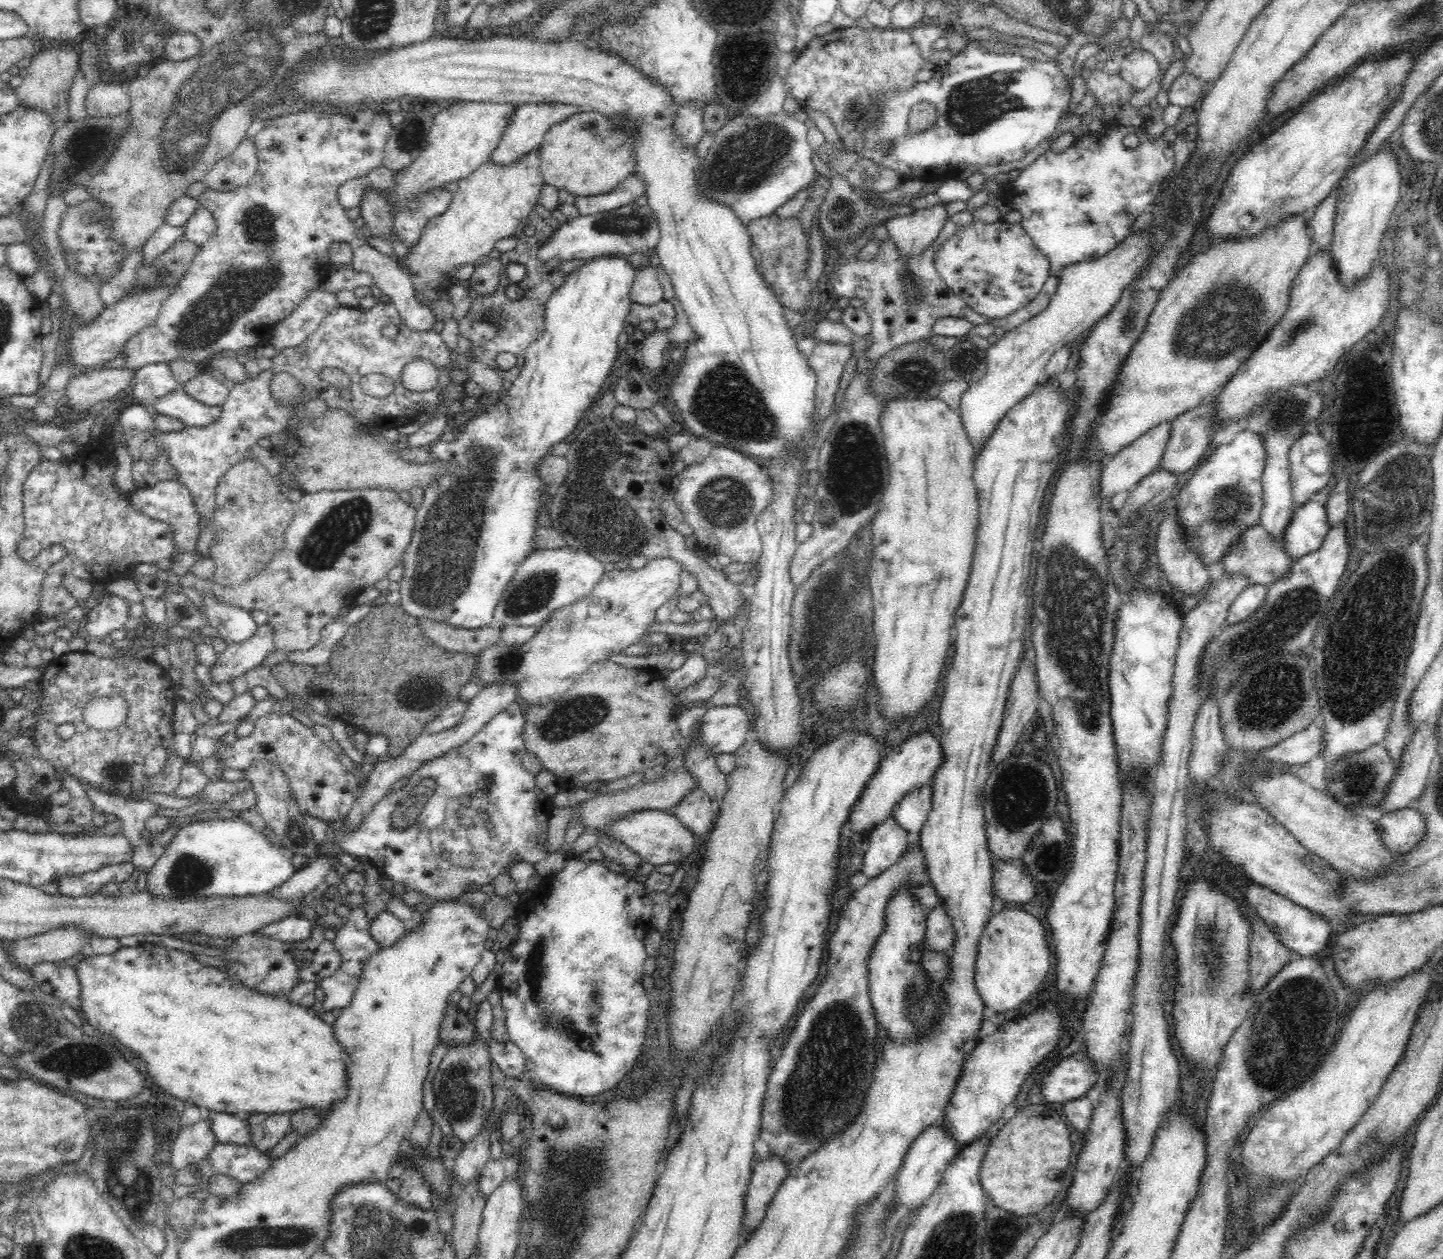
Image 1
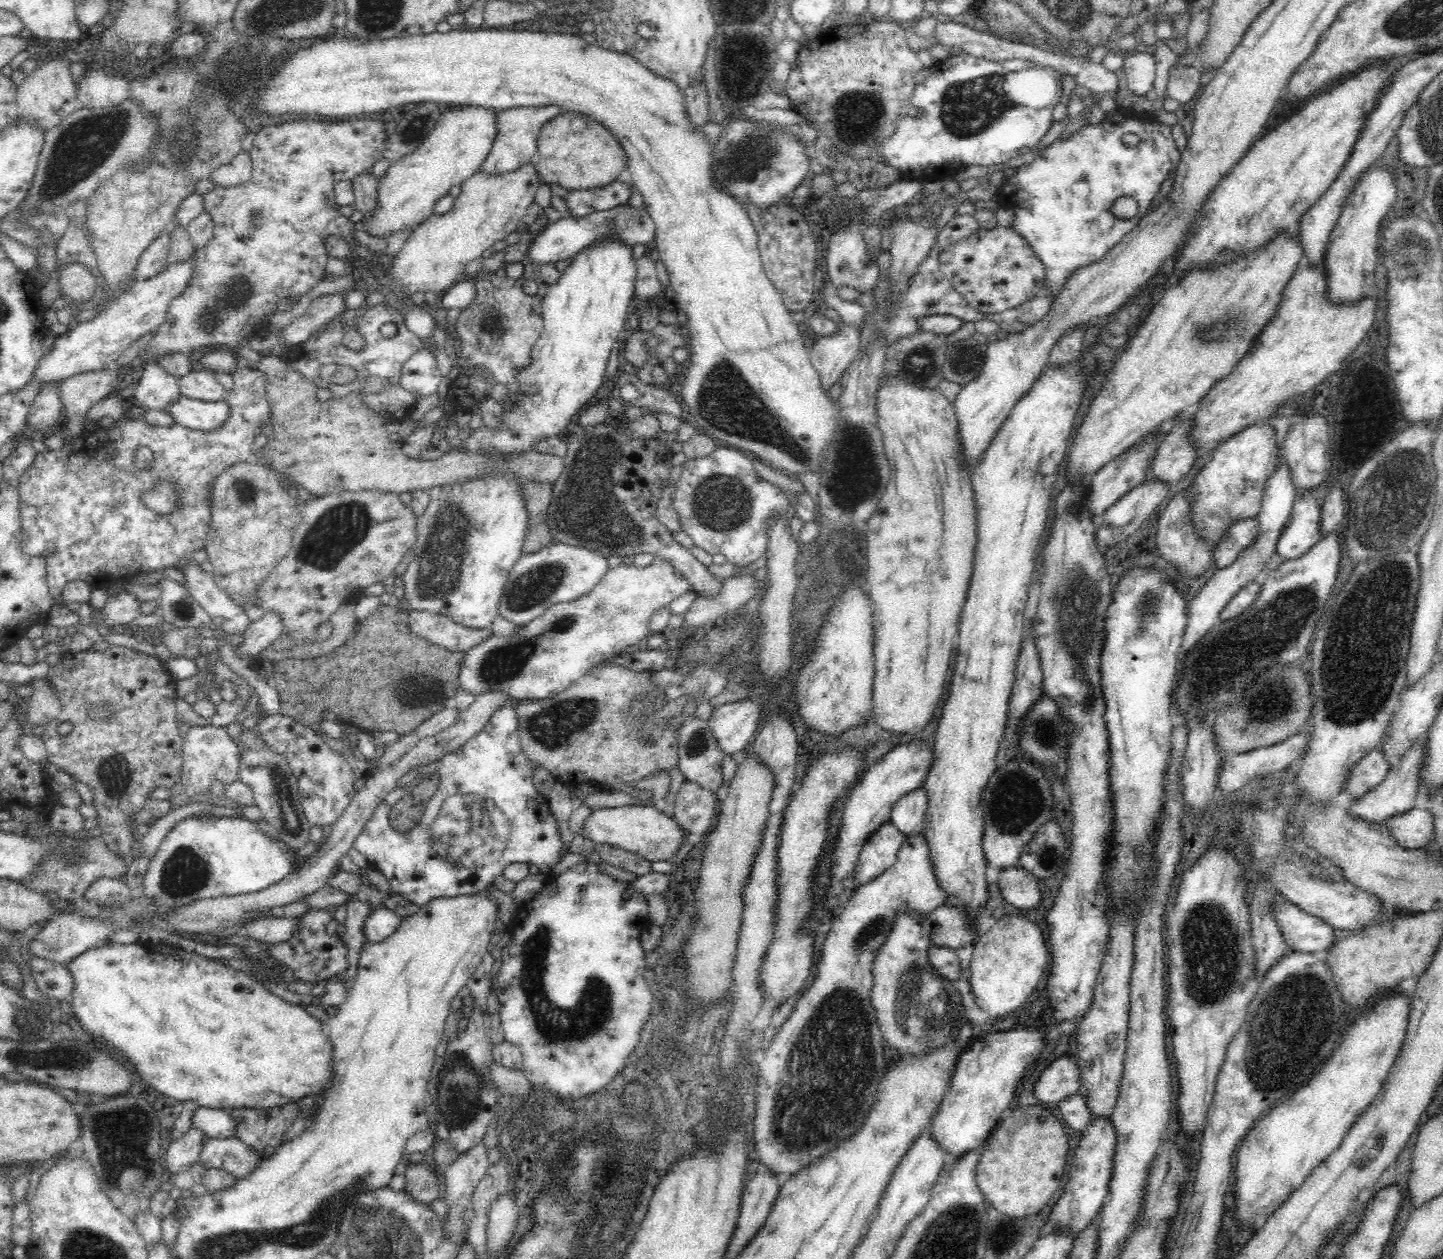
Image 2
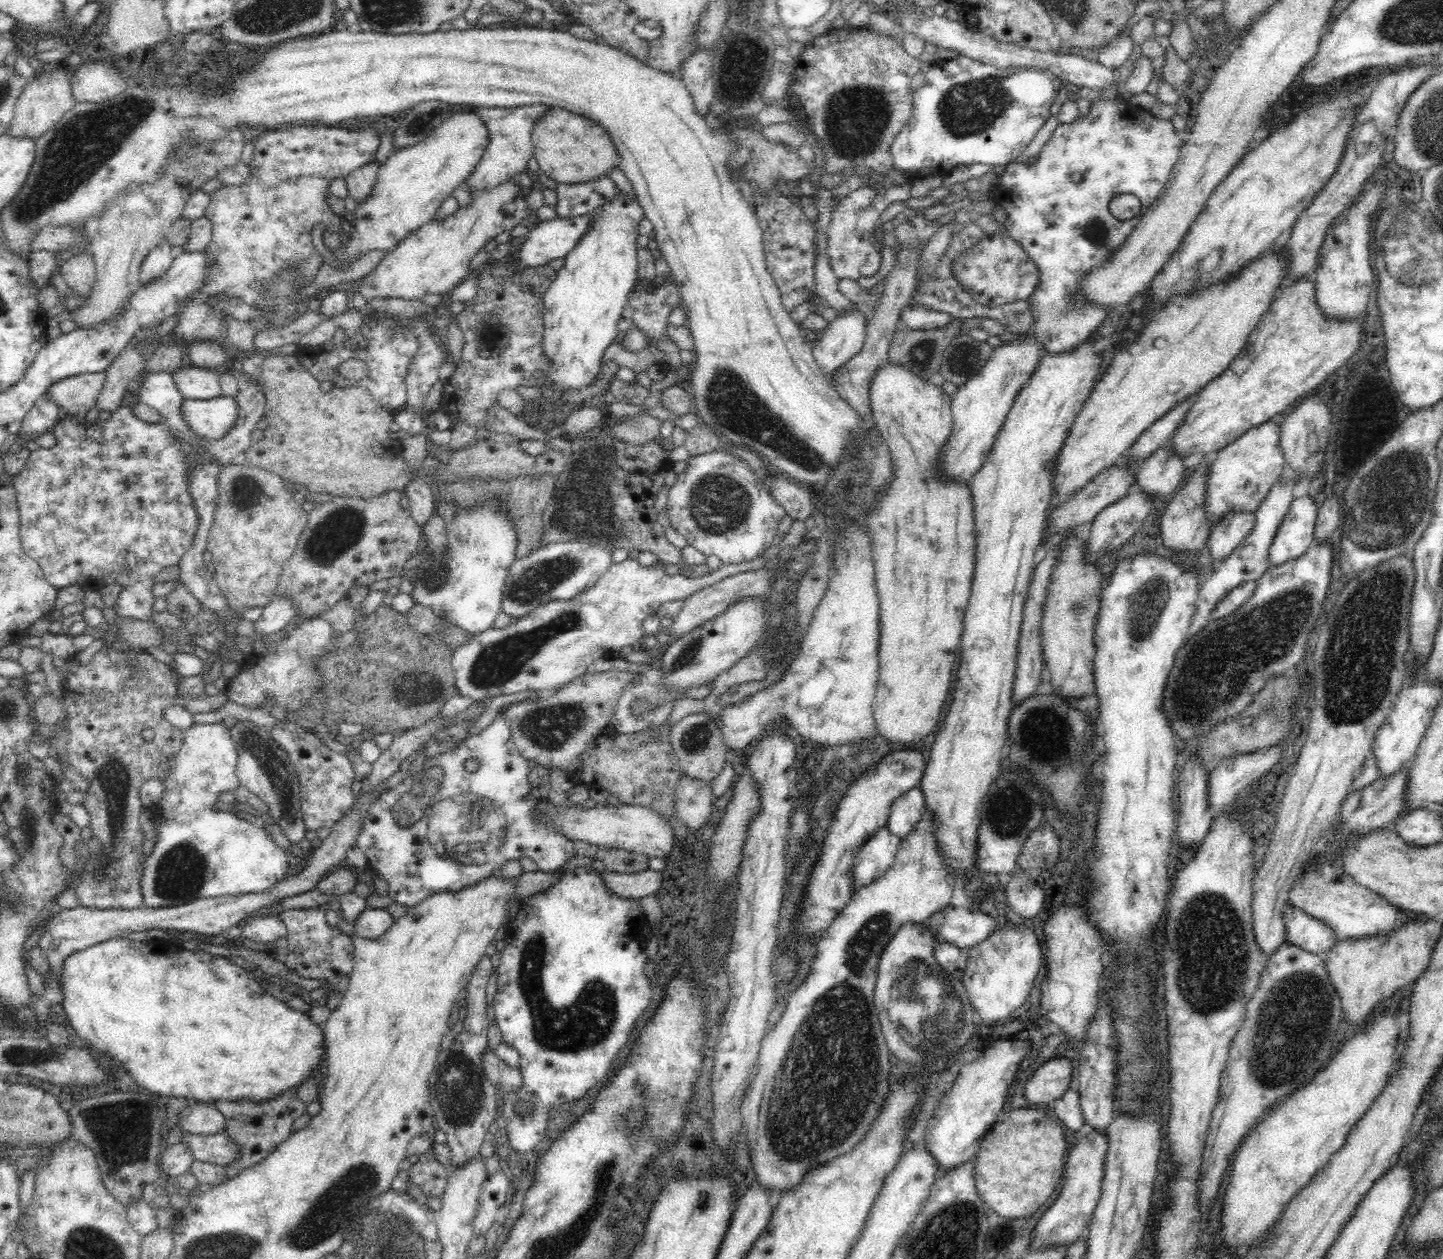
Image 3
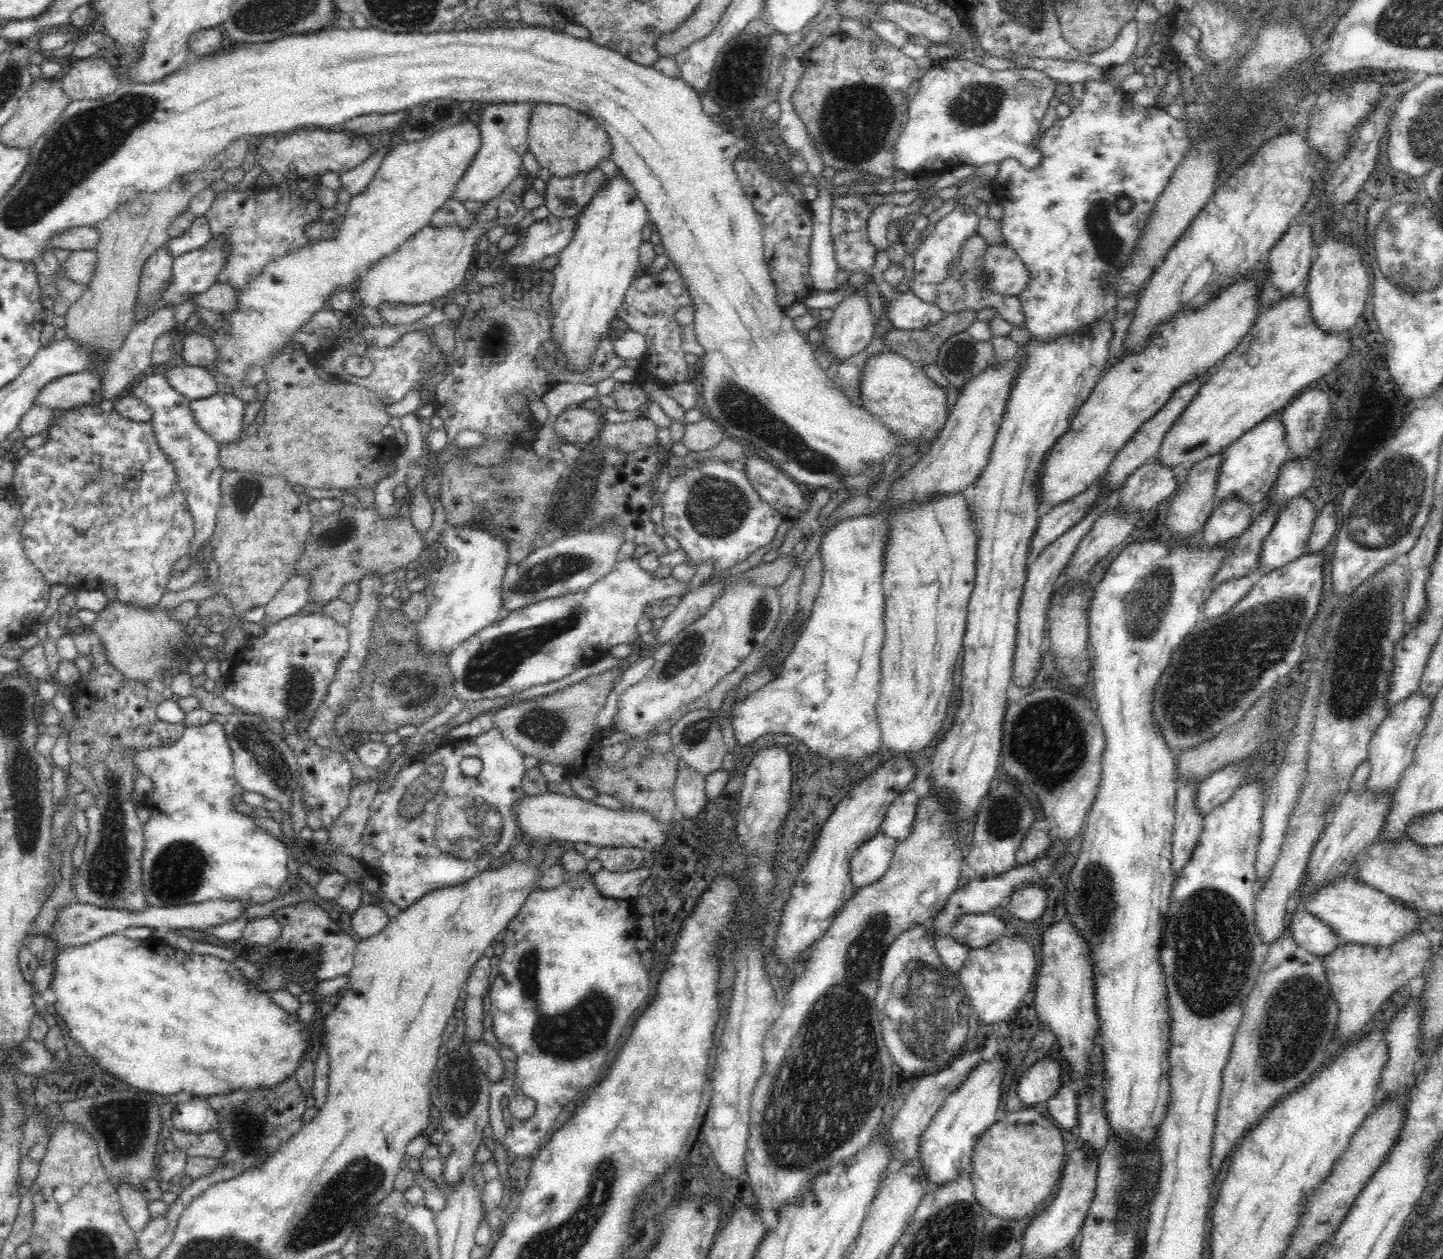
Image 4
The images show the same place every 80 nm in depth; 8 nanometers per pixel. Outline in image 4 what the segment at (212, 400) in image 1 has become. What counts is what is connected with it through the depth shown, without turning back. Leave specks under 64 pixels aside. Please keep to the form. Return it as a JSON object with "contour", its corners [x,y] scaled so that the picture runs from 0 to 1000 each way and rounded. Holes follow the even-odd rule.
{"contour":[[[121,287],[112,294],[118,307],[132,319],[145,316],[151,312],[150,301],[142,292]]]}

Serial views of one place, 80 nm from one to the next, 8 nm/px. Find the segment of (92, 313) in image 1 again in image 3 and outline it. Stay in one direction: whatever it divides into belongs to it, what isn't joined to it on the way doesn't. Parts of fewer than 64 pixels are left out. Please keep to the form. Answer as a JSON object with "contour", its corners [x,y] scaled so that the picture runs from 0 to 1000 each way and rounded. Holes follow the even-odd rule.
{"contour":[[[51,200],[42,210],[42,219],[54,234],[60,235],[67,223],[64,203],[62,200]]]}

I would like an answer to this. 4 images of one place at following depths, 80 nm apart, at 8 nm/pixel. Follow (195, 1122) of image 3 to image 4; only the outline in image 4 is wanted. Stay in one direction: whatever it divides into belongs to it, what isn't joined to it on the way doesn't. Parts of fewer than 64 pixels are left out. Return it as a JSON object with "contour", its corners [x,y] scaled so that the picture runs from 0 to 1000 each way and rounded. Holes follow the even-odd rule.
{"contour":[[[133,871],[128,876],[122,877],[119,889],[119,894],[130,900],[146,899],[150,896],[150,882],[146,879],[146,876],[143,873],[140,874],[140,872]]]}

